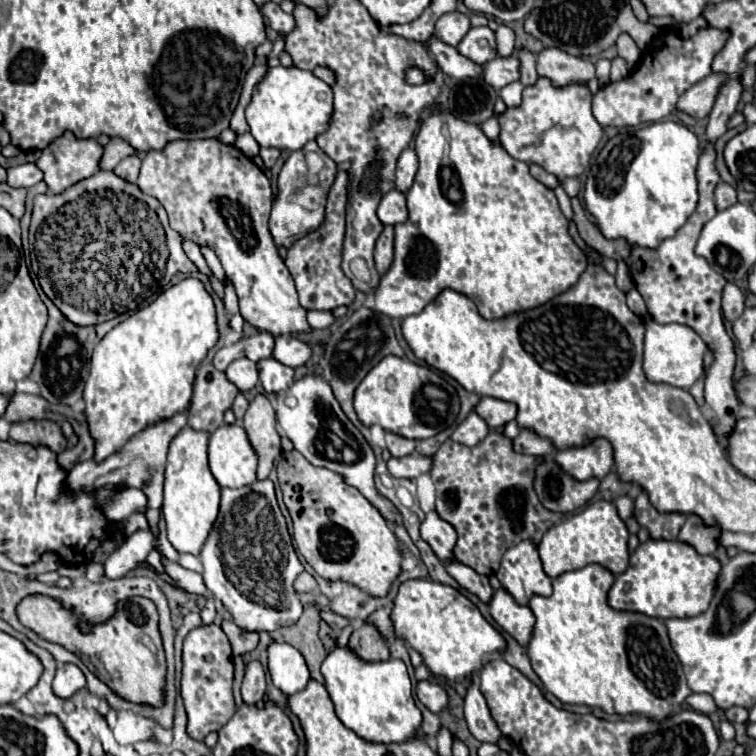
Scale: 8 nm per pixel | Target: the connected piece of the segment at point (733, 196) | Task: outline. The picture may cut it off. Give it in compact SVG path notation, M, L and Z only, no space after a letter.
M719 182L715 188L715 204L717 210L725 210L729 206L733 206L737 202L737 192L733 186L729 186L727 182Z

